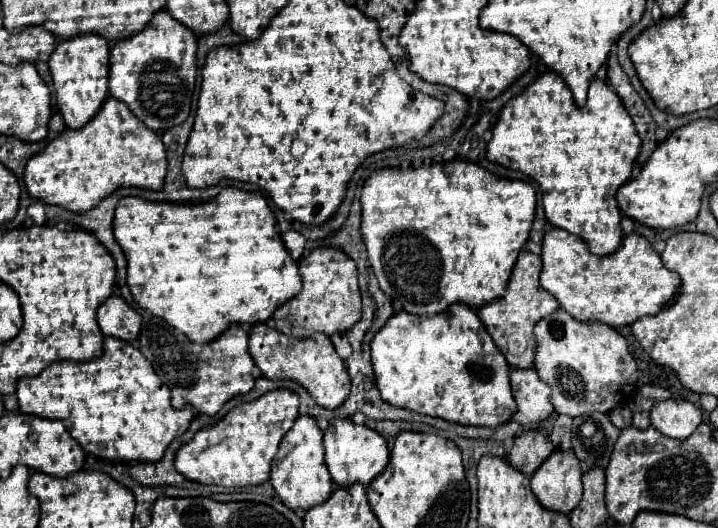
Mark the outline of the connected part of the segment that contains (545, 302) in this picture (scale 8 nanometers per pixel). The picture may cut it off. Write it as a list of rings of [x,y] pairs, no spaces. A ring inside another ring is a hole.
[[[522,251],[512,271],[506,295],[478,309],[478,317],[482,325],[494,339],[496,347],[504,353],[510,367],[534,367],[534,349],[536,349],[534,325],[542,317],[548,317],[550,313],[560,309],[556,297],[550,295],[546,289],[542,289],[540,271],[542,271],[542,259],[538,255]]]

